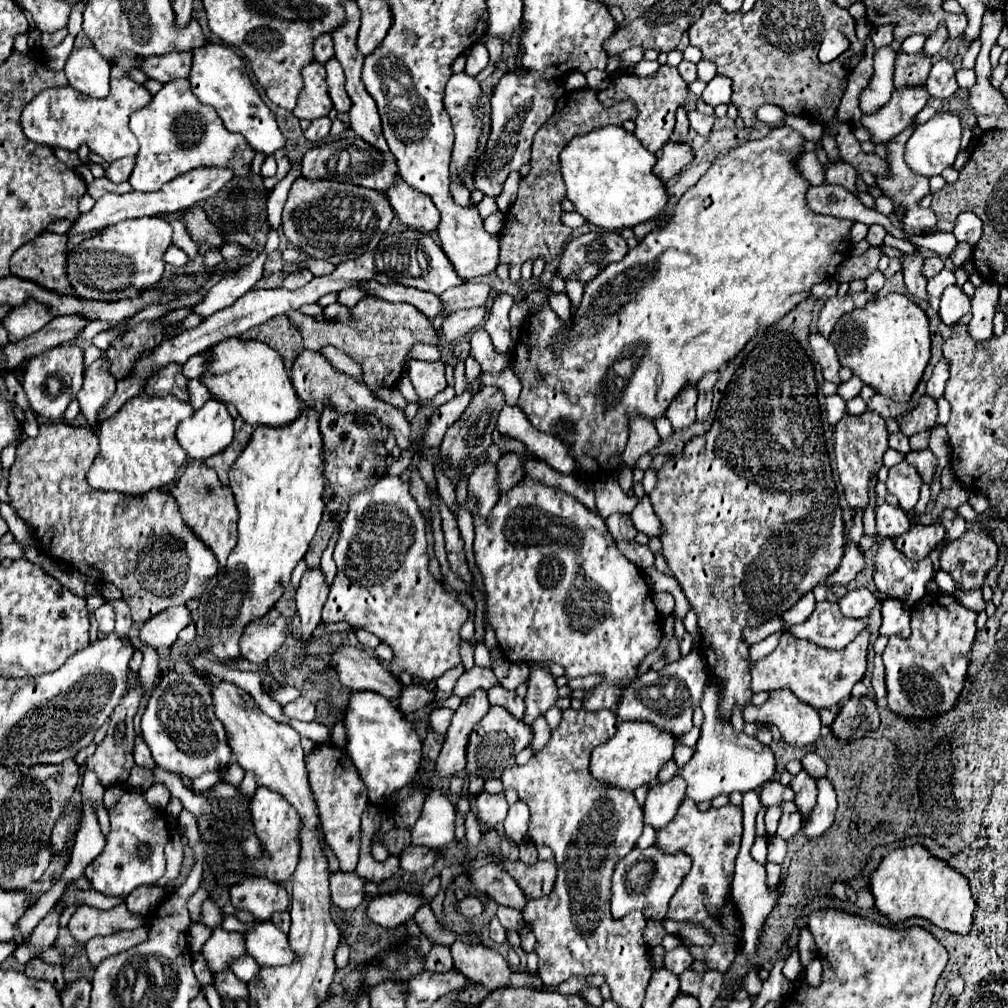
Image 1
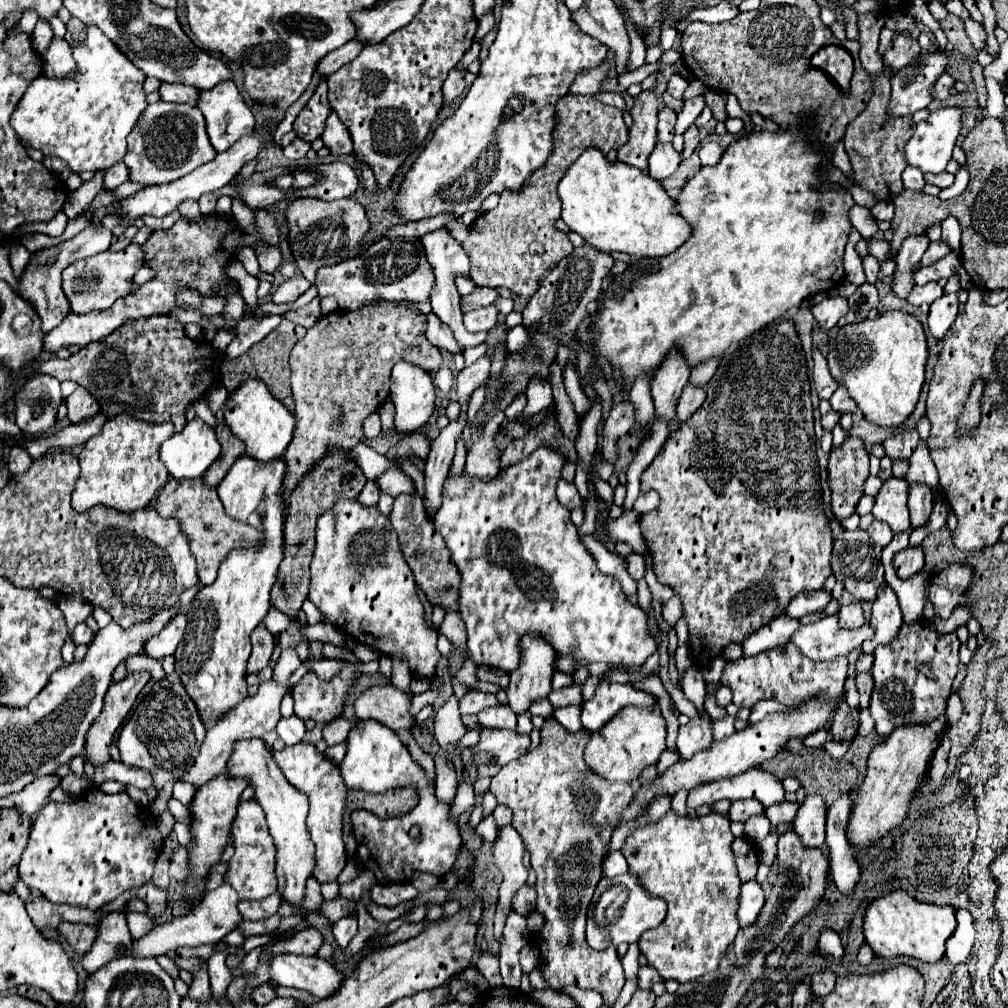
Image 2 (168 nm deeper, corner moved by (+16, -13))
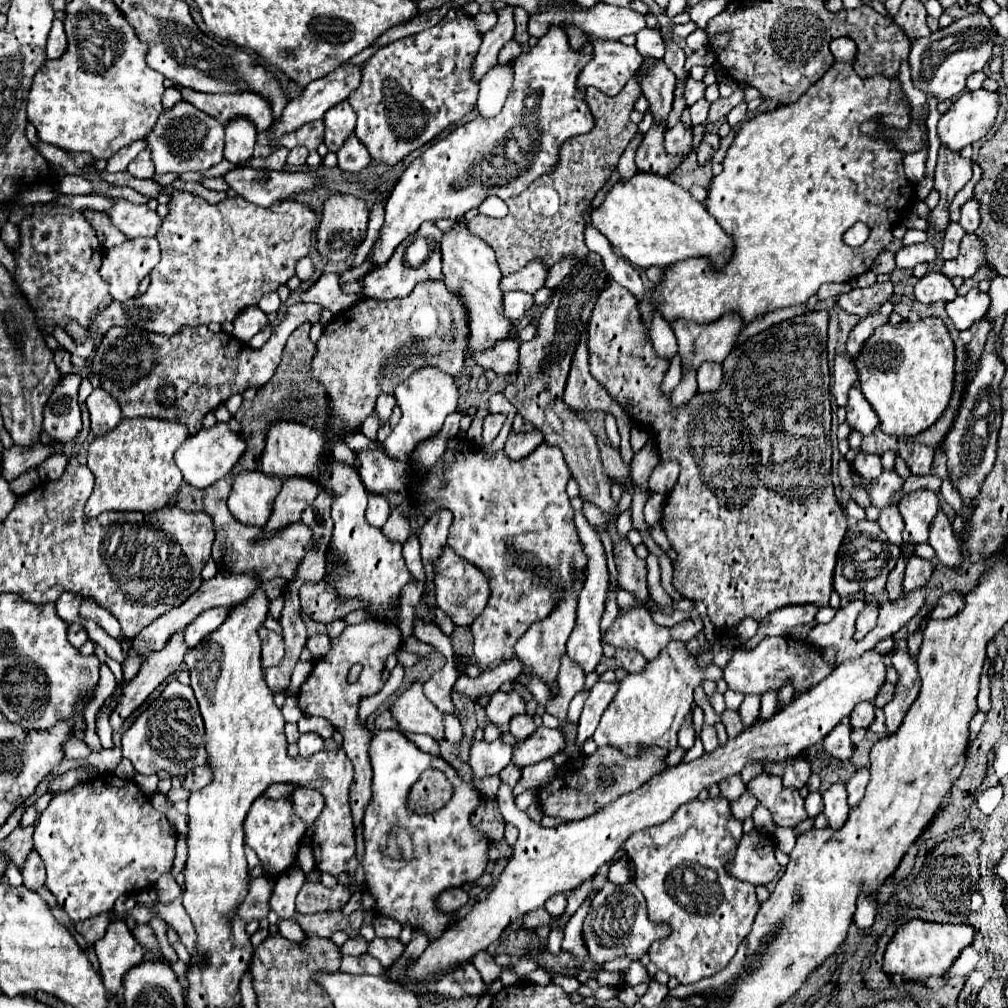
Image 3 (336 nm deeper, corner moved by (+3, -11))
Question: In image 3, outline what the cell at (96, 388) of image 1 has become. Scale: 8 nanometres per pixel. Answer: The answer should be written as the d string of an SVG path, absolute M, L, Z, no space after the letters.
M93 390L87 398L87 408L91 414L91 430L95 436L103 436L111 432L121 422L121 410L117 400L109 396L105 390Z

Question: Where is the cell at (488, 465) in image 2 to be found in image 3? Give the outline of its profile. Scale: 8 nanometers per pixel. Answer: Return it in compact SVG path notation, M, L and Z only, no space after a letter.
M533 430L533 432L511 432L507 442L505 442L505 454L511 460L521 460L527 454L531 454L539 444L543 444L543 432Z

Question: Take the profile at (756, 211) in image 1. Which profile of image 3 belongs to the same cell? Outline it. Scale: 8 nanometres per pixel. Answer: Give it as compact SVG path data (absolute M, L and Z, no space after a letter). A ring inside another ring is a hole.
M841 37L831 41L829 46L831 53L835 58L834 65L829 69L829 72L825 72L815 84L813 88L809 88L809 92L805 92L797 102L791 102L791 104L783 104L783 106L777 106L775 110L771 112L763 112L763 114L757 114L755 118L747 120L741 124L731 148L727 150L727 156L723 160L723 172L719 176L713 178L711 186L709 186L709 196L707 196L707 210L711 212L711 216L717 218L717 222L721 224L723 230L727 230L729 236L733 236L735 240L735 254L733 258L729 260L729 264L721 270L721 272L715 272L711 268L711 264L705 260L705 258L689 258L689 260L683 260L675 266L671 266L665 274L665 280L661 284L657 284L655 288L655 296L653 296L653 304L659 308L659 312L663 314L663 318L667 322L671 322L673 318L685 318L685 320L693 320L693 322L699 322L699 324L707 324L711 320L717 320L721 318L721 314L725 312L737 312L741 314L741 318L745 320L745 324L749 324L751 320L755 320L757 316L763 316L765 312L773 312L777 308L785 308L785 306L793 306L793 304L805 304L811 296L817 294L817 290L827 284L827 282L851 282L853 278L857 278L859 274L867 272L873 264L873 260L877 258L879 252L885 250L885 246L893 240L893 226L899 224L909 208L913 206L913 196L915 196L915 186L907 180L905 176L905 170L903 170L903 158L905 158L905 152L901 152L897 148L897 144L893 144L891 140L885 140L883 136L877 136L877 132L873 136L869 134L861 134L859 126L867 120L877 120L877 130L885 132L885 130L905 130L909 128L911 124L911 110L909 110L909 100L901 88L901 82L897 76L889 78L889 76L881 76L881 74L875 74L871 78L859 78L852 67L857 53L855 42L847 37ZM855 222L865 222L869 228L871 228L871 236L869 240L859 246L859 248L851 248L851 246L845 246L843 244L843 234L855 224Z

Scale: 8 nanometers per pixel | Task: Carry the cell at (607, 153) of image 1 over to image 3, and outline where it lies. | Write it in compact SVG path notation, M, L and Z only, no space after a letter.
M637 172L629 182L617 182L605 202L593 210L591 222L621 256L639 268L669 268L687 258L703 256L713 262L713 268L723 268L735 250L733 238L689 190L657 174Z

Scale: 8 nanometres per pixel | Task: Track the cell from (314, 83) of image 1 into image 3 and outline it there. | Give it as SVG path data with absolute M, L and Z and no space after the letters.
M347 100L325 114L325 146L331 152L337 152L345 144L345 140L353 136L353 132L355 132L355 112Z

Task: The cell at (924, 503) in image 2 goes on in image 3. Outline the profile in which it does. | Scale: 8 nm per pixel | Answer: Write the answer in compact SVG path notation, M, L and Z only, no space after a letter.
M939 512L933 520L933 528L929 532L929 544L933 546L937 560L951 568L951 570L959 570L961 562L963 562L963 554L961 554L961 546L959 540L953 534L953 526L947 520L945 512Z

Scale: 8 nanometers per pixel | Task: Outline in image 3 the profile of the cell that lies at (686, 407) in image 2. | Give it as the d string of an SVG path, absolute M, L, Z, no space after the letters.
M703 362L697 368L697 382L699 382L699 392L713 392L719 388L723 378L721 364L717 362Z

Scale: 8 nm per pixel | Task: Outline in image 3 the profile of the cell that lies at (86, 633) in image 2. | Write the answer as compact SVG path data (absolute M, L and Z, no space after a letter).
M71 624L71 626L69 626L69 632L67 632L67 640L71 642L71 646L81 648L81 646L89 640L89 636L87 636L87 632L83 630L81 624Z

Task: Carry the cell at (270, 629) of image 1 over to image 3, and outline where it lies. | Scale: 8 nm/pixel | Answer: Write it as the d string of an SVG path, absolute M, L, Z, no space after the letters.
M261 626L259 628L259 638L261 638L261 666L271 668L277 666L283 660L283 638L281 634Z

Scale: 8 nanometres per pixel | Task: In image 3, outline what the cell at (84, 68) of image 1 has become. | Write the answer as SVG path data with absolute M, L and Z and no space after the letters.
M55 18L53 28L49 30L49 36L47 36L45 54L47 58L57 58L61 56L61 52L65 52L65 32L63 32L63 22Z

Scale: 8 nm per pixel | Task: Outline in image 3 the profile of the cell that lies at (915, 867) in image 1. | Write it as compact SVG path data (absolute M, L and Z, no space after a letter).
M913 920L897 930L885 952L883 972L887 976L899 974L911 982L927 982L931 976L945 976L951 964L957 960L963 948L975 938L975 930L967 924L933 924L925 920Z

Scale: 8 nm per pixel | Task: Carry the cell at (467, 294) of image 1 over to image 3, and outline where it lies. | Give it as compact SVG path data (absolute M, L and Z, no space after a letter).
M535 258L531 260L525 268L521 268L519 272L515 274L509 274L501 280L501 288L503 292L507 290L523 290L523 292L537 292L539 288L545 286L545 280L547 280L547 268L545 264Z

